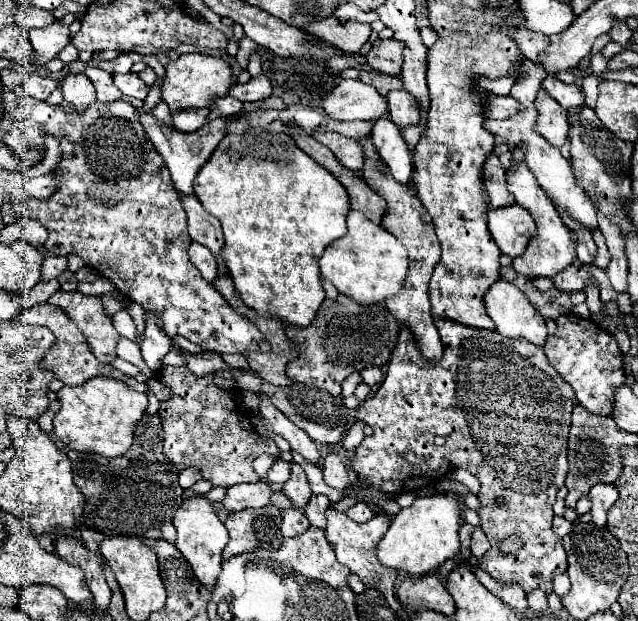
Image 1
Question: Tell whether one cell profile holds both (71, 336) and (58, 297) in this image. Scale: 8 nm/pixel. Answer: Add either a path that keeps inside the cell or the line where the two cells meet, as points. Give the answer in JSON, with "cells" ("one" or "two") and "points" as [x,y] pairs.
{"cells":"two","points":[[47,303],[53,305],[53,307],[59,307],[61,311],[68,313],[68,316],[76,322],[77,327],[84,334],[89,347],[101,363]]}

